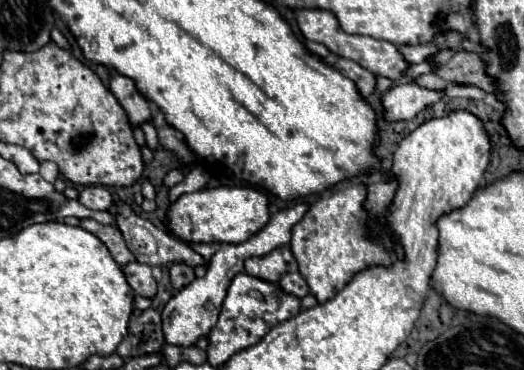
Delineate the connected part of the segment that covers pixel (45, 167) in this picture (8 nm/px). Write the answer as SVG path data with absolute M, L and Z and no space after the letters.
M43 161L43 163L39 165L39 173L41 173L41 177L43 177L45 181L53 183L53 181L59 177L59 167L57 167L53 161Z

